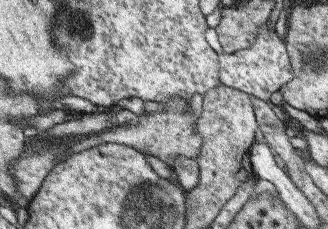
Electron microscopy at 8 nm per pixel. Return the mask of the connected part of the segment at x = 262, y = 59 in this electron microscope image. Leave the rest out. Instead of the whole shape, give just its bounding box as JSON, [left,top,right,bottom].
[219,23,294,102]

